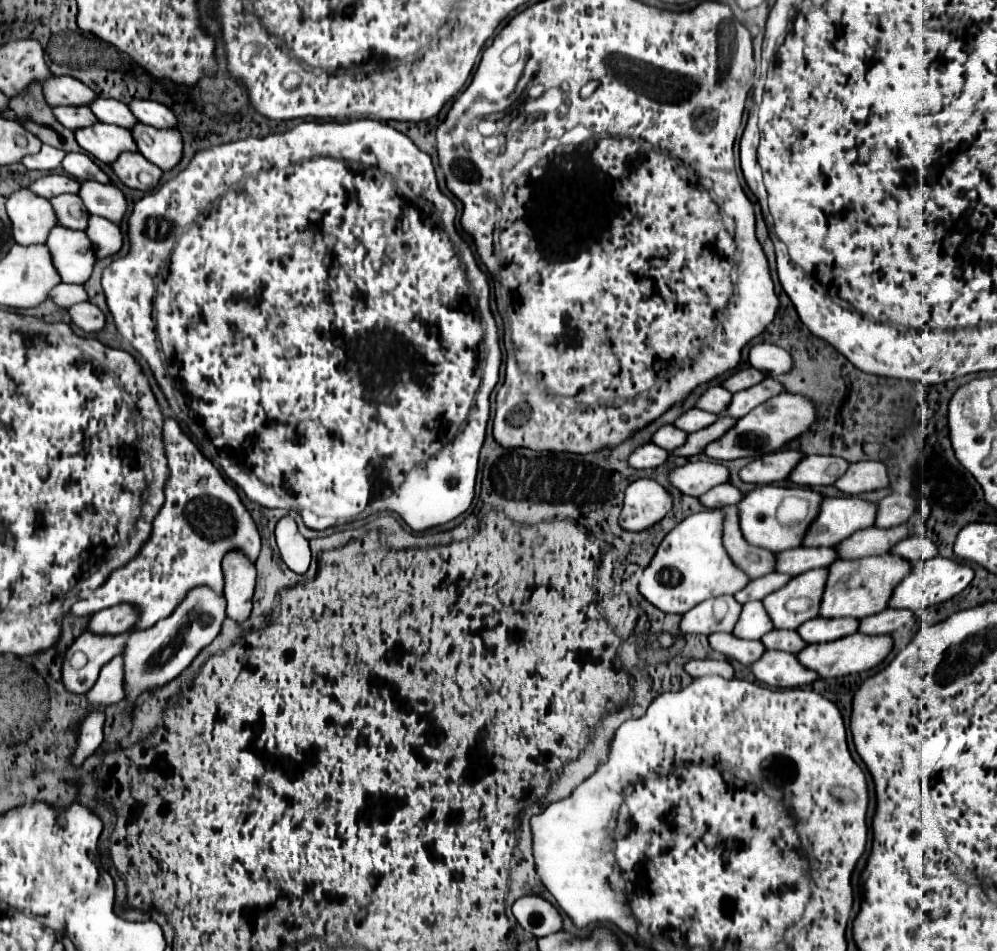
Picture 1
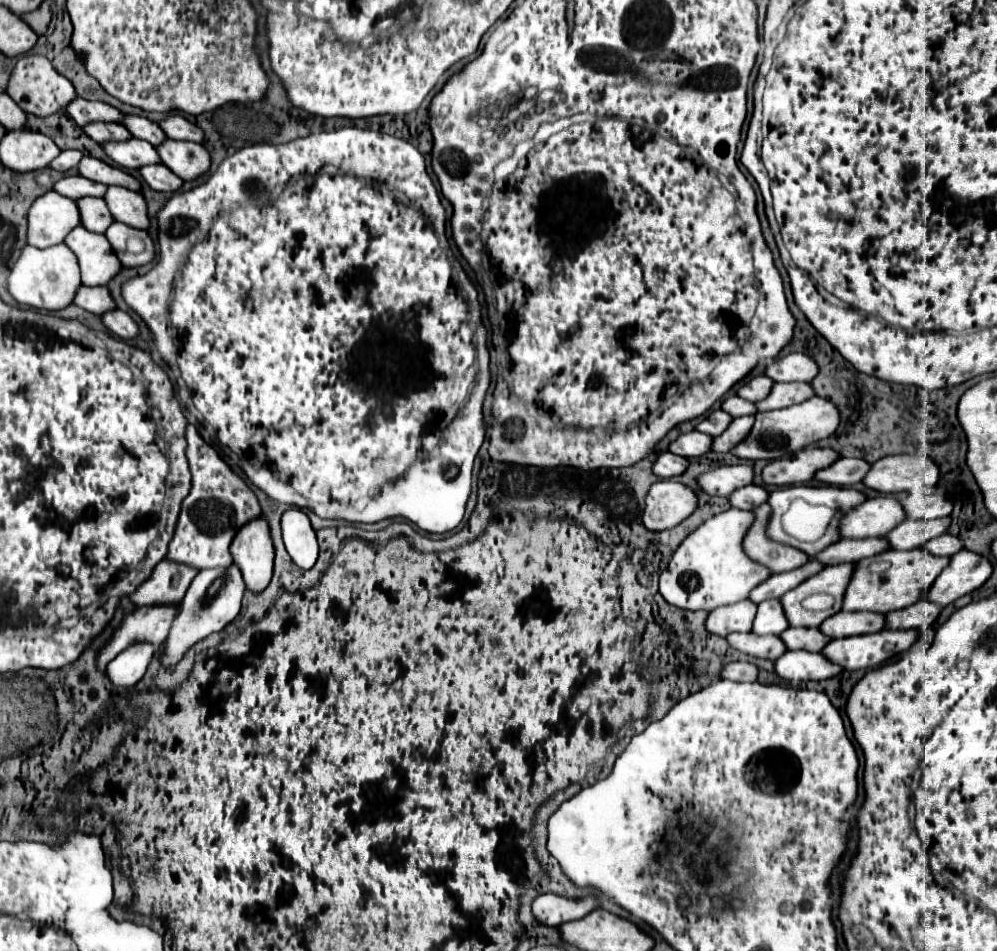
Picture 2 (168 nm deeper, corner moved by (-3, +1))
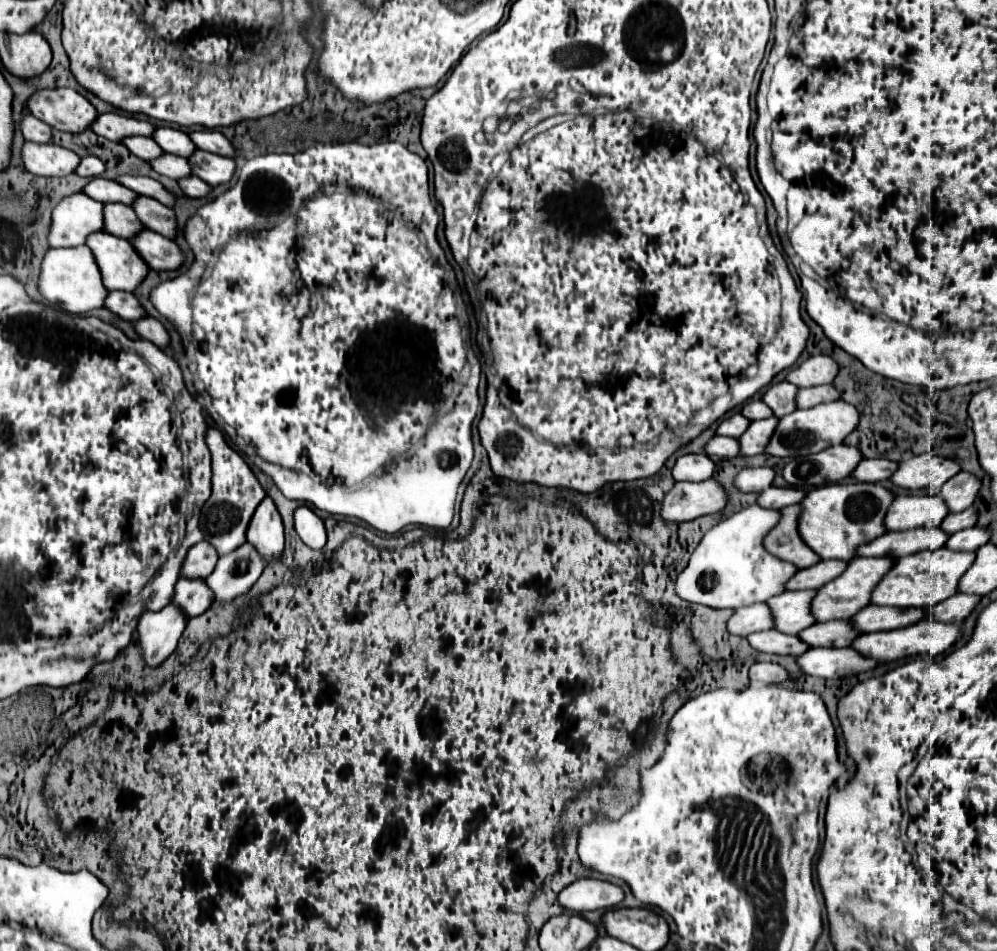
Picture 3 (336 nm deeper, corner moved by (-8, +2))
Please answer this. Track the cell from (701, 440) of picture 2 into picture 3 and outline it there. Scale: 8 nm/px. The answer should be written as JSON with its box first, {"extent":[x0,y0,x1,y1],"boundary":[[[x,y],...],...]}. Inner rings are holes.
{"extent":[706,435,740,457],"boundary":[[[716,435],[706,445],[706,453],[708,455],[718,455],[718,457],[736,457],[736,455],[740,455],[740,445],[738,445],[738,439]]]}

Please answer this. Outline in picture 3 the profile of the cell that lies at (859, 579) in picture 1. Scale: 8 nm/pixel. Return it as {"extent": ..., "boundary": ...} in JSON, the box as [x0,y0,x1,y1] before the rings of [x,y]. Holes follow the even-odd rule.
{"extent":[872,547,976,607],"boundary":[[[946,547],[936,551],[920,551],[908,557],[896,559],[894,567],[886,577],[876,585],[872,593],[874,605],[892,605],[892,607],[934,607],[944,599],[952,597],[958,591],[958,583],[974,563],[976,553],[968,551],[950,551]]]}

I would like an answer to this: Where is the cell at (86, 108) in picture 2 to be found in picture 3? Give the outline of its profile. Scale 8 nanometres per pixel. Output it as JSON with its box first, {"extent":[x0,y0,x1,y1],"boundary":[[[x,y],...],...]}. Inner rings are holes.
{"extent":[92,113,156,143],"boundary":[[[106,113],[96,119],[92,125],[92,131],[100,137],[106,137],[110,141],[122,143],[126,137],[152,137],[152,131],[156,127],[148,121],[140,121],[134,117],[126,115],[116,115],[116,113]]]}

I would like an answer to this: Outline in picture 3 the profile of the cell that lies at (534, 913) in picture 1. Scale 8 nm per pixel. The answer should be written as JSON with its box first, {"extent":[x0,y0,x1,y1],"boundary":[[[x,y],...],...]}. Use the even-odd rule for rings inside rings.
{"extent":[558,879,624,913],"boundary":[[[576,879],[576,883],[570,883],[558,895],[560,905],[568,907],[574,913],[610,909],[616,907],[622,899],[624,891],[618,885],[600,879]]]}

